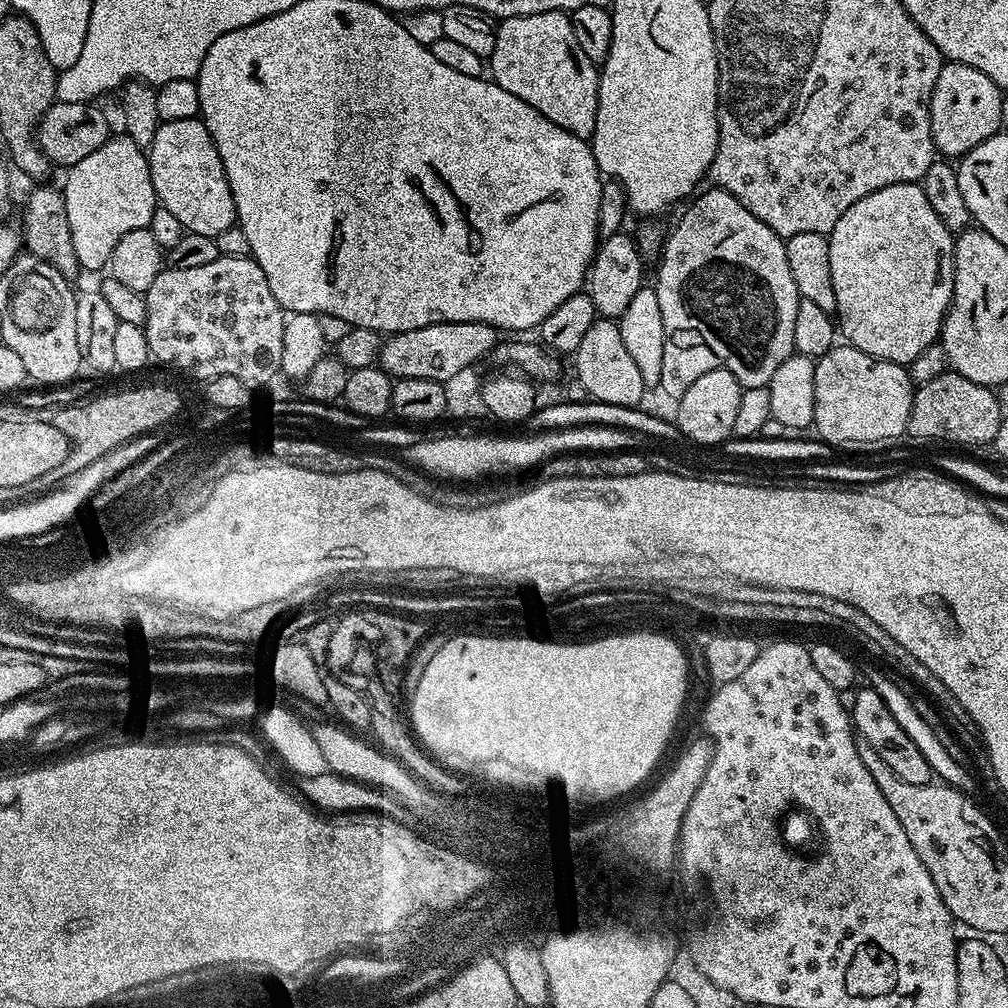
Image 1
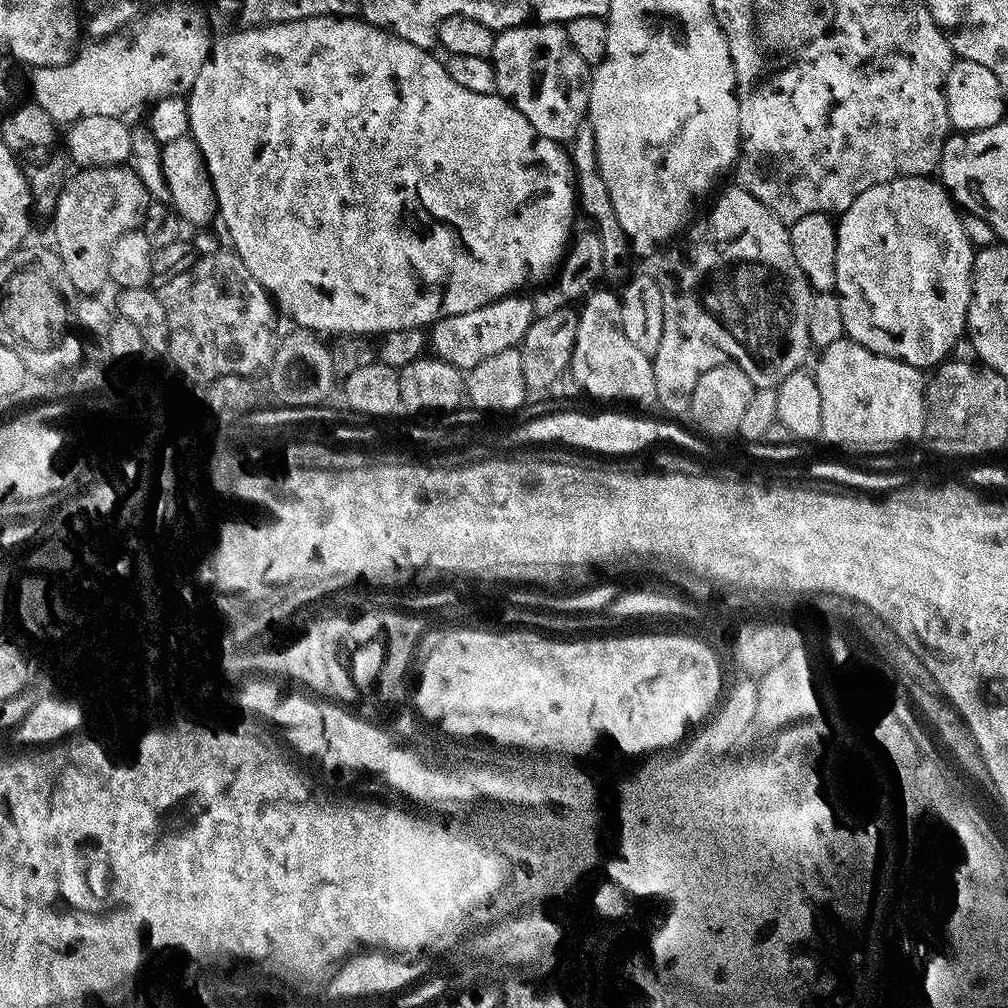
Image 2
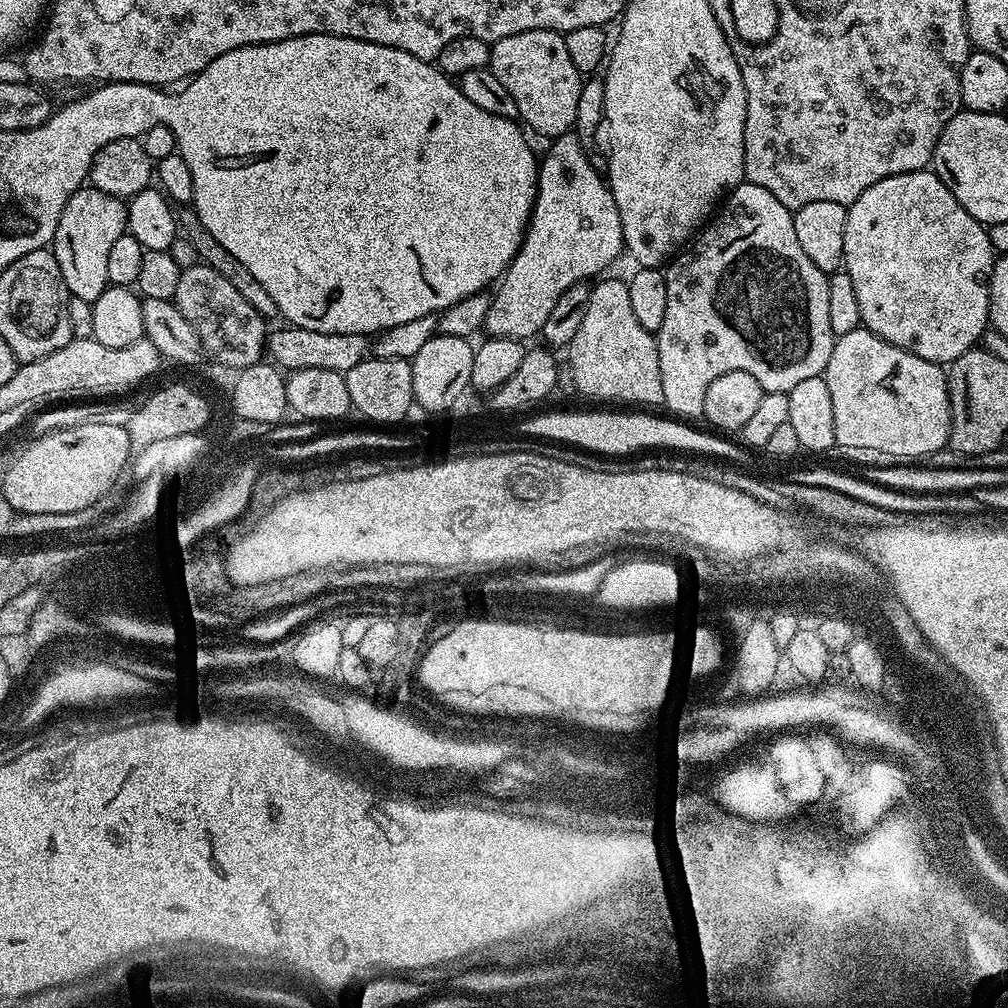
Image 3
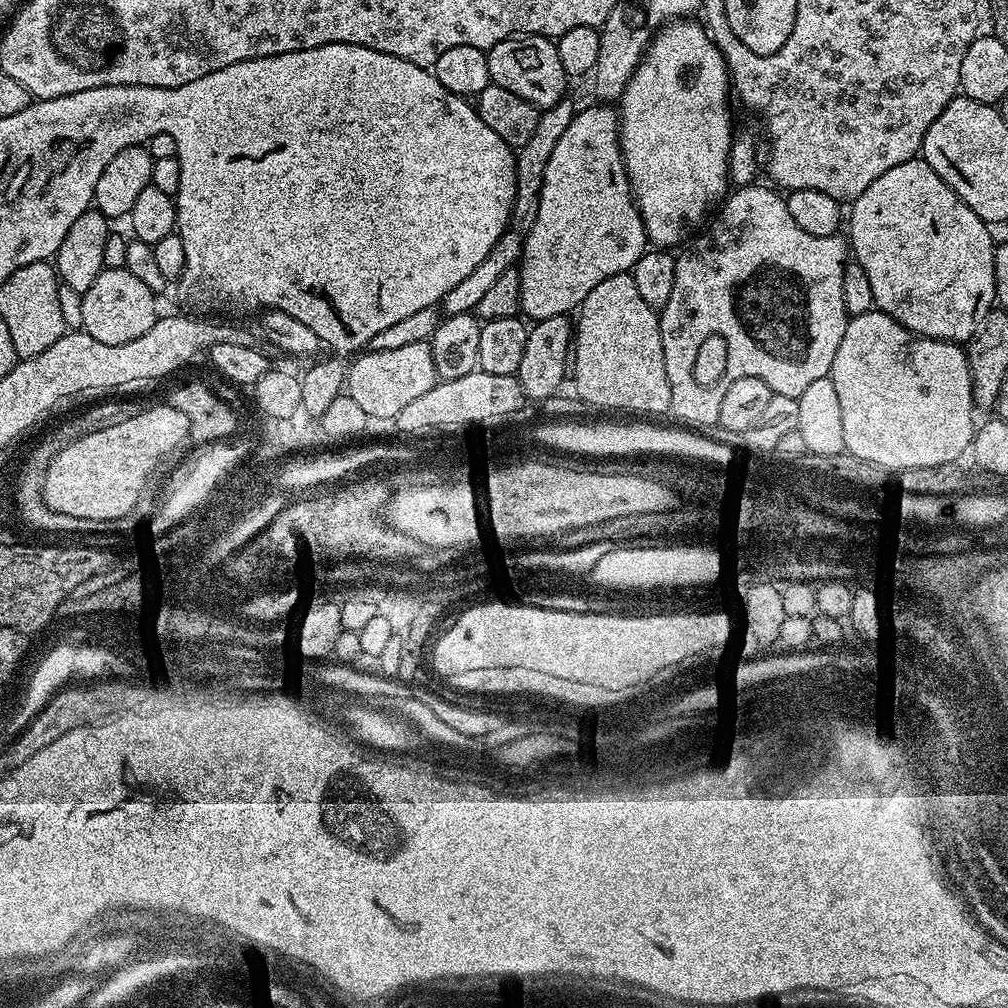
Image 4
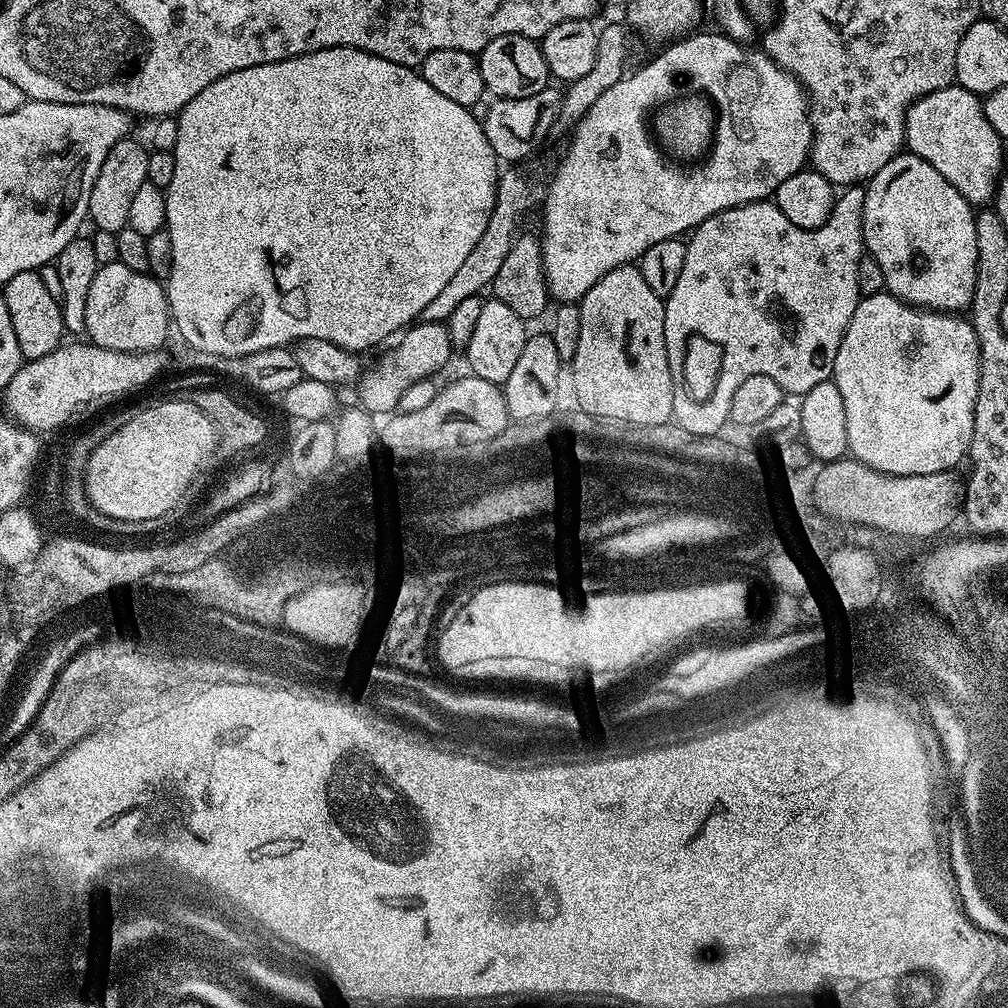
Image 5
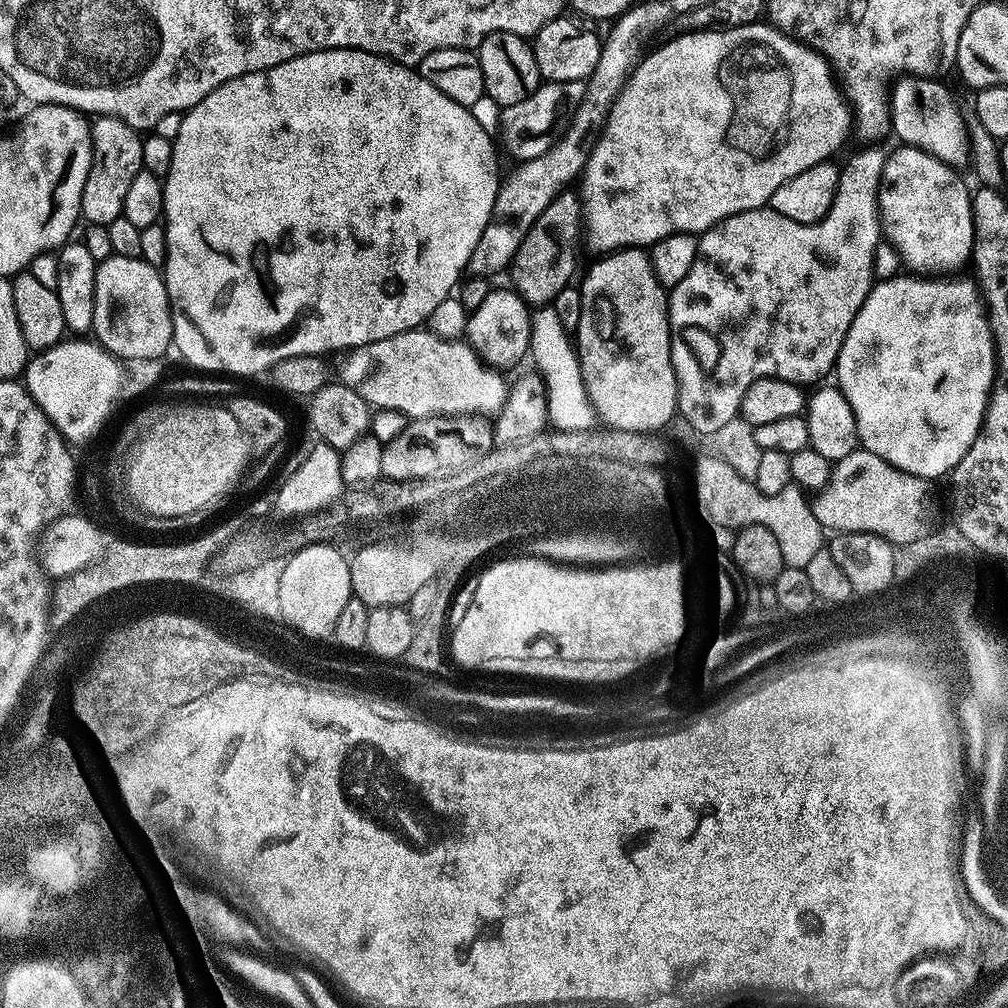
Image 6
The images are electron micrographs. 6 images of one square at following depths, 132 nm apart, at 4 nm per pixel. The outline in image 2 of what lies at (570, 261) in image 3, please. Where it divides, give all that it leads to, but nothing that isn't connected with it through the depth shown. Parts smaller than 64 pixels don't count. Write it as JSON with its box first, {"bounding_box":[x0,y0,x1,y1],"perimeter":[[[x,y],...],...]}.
{"bounding_box":[430,294,534,370],"perimeter":[[[524,294],[504,296],[478,310],[437,320],[430,328],[430,348],[439,359],[450,362],[458,369],[467,370],[478,366],[478,362],[483,362],[485,358],[502,354],[502,350],[517,347],[533,319],[534,304],[529,297],[527,300]]]}

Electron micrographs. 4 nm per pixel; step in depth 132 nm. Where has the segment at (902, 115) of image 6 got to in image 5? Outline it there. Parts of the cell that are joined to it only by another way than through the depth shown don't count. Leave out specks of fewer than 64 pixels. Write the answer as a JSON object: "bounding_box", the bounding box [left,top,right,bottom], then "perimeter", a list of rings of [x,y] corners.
{"bounding_box":[904,82,1005,206],"perimeter":[[[953,82],[947,88],[939,88],[930,94],[920,96],[908,107],[906,116],[906,130],[904,131],[904,143],[907,151],[913,156],[922,158],[962,194],[968,203],[973,206],[984,206],[993,199],[996,194],[996,185],[1002,179],[1000,171],[1004,168],[1004,148],[1005,141],[1001,140],[1000,135],[986,122],[986,114],[981,97],[975,92],[961,88],[959,84]]]}

